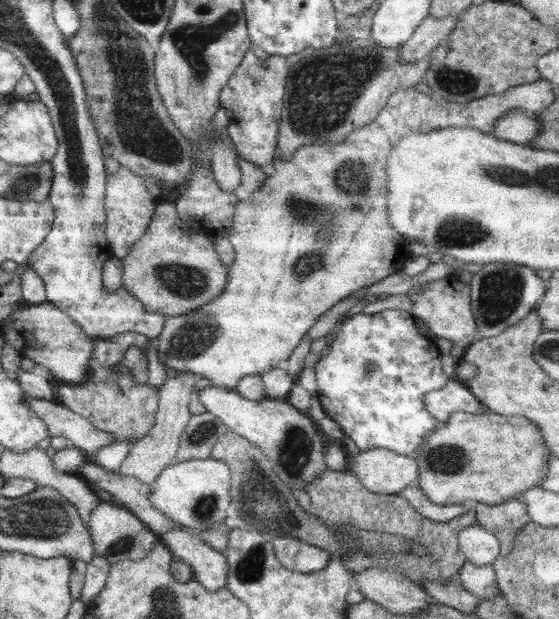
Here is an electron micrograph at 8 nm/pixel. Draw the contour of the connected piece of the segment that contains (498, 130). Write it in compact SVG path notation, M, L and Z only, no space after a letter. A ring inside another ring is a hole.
M521 107L509 109L497 119L497 123L493 123L490 135L509 143L533 143L541 130L541 121L537 119L537 113Z

